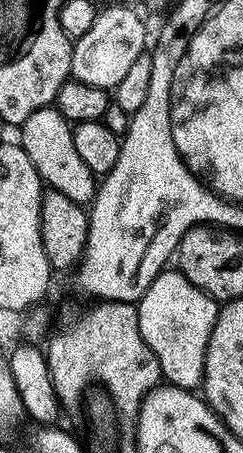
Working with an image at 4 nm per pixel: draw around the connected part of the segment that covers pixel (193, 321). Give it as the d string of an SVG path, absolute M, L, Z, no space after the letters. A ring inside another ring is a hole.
M163 270L150 283L137 306L140 334L156 356L165 383L175 388L197 389L204 376L208 338L218 317L219 301L192 286L182 272Z

